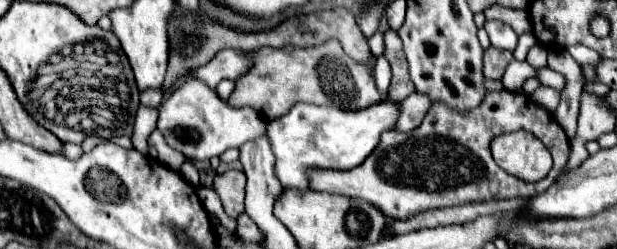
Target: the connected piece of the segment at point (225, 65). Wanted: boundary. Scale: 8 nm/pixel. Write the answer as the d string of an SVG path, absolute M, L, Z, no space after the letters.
M224 49L220 51L208 65L190 71L188 75L198 77L200 81L208 83L208 87L216 87L220 79L238 79L252 69L252 61L242 55L242 51Z

